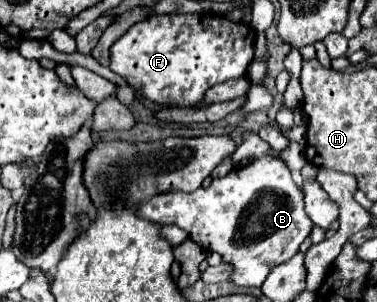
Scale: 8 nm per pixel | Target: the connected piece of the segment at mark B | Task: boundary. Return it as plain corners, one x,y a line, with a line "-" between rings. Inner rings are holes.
263,156
245,168
231,170
225,178
213,180
209,188
155,194
139,206
139,214
151,222
177,224
205,252
219,252
223,262
233,266
231,282
237,286
261,286
273,266
299,252
301,242
315,226
305,214
303,198
305,194
293,182
285,164
279,158

